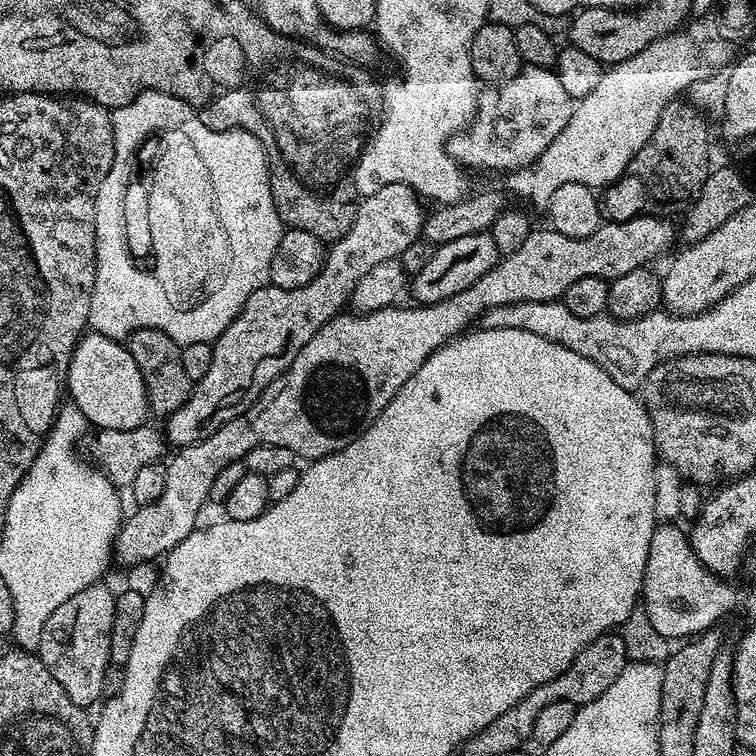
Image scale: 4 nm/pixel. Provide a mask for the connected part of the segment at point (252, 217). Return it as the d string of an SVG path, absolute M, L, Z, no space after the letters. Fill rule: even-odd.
M144 92L141 96L136 96L126 106L115 109L112 112L112 125L114 126L114 162L110 166L110 170L106 174L104 179L103 191L108 192L112 196L116 196L119 192L124 192L132 184L132 159L136 156L136 151L140 148L140 143L147 138L151 132L160 132L165 128L164 132L164 149L160 152L160 157L156 160L156 169L152 172L152 185L148 188L148 196L146 196L146 206L156 206L156 238L146 238L147 243L150 245L150 250L158 250L158 252L150 252L151 259L154 261L154 266L162 266L162 270L154 270L154 272L162 272L162 274L155 274L156 278L190 278L190 276L208 276L208 272L214 270L214 260L206 260L206 238L200 238L200 242L190 242L190 234L196 234L194 230L196 228L204 228L204 224L200 226L192 226L196 220L200 218L208 218L210 222L214 222L214 226L220 226L220 230L214 230L214 236L218 236L216 240L216 248L214 248L214 256L216 258L216 252L224 252L226 250L226 242L222 242L224 248L220 248L220 234L224 236L224 227L228 227L228 236L233 236L236 239L236 253L234 254L234 262L232 264L232 277L223 284L223 288L220 291L216 291L215 296L207 300L202 306L195 307L193 312L177 311L174 308L168 308L168 304L160 304L160 300L140 300L140 274L143 271L143 267L139 263L136 263L132 252L128 249L128 220L124 216L104 216L104 214L97 215L96 217L96 277L94 278L94 294L92 295L96 300L96 324L92 327L91 331L101 332L106 338L111 340L123 341L134 330L139 328L153 328L154 330L162 330L162 334L170 334L170 338L178 345L193 344L194 342L206 342L212 344L218 337L226 330L226 326L230 326L230 322L234 322L234 318L242 310L242 306L246 306L246 298L250 298L250 294L254 294L254 290L265 287L269 283L268 275L270 274L270 262L274 262L274 250L278 250L278 242L284 237L286 231L286 225L278 214L278 210L274 206L274 194L272 193L272 187L270 186L270 172L268 171L268 156L264 152L262 142L254 134L245 132L243 128L229 128L226 132L219 132L214 130L210 126L206 126L206 122L202 122L202 118L196 116L194 109L187 104L185 100L179 100L174 98L170 94L165 92ZM188 264L188 270L190 270L190 276L184 276L184 266ZM192 268L196 270L204 270L206 272L198 272L198 274L192 274Z

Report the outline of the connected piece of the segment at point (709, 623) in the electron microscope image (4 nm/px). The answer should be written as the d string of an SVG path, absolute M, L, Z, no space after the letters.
M662 524L656 528L647 555L641 592L642 606L650 622L670 642L680 642L715 627L738 602L731 583L702 566L693 552L691 539L676 526Z

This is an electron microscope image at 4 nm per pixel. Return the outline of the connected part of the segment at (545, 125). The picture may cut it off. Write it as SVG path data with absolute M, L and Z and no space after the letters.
M521 67L520 72L510 82L488 86L481 91L476 107L476 116L464 131L448 140L448 156L458 161L465 169L489 168L492 172L516 172L519 168L531 169L540 155L562 134L562 126L570 122L574 102L570 94L558 82L555 71L551 68Z

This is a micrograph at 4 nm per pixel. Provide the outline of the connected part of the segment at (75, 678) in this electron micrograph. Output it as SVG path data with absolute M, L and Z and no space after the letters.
M104 582L86 586L86 590L78 590L74 598L62 602L62 606L46 618L46 626L40 631L40 660L46 670L58 678L58 686L81 706L94 703L104 692L104 679L110 669L110 626L114 626L116 595Z

